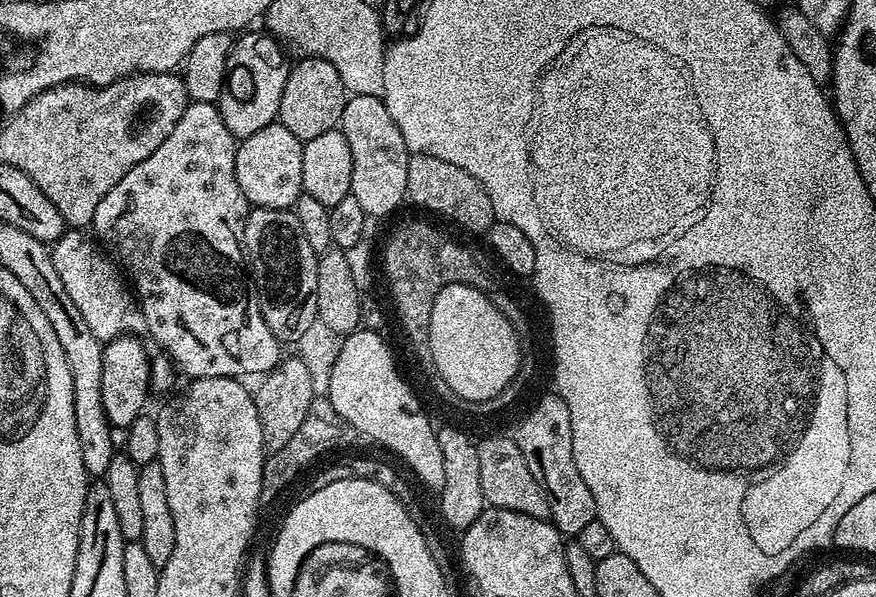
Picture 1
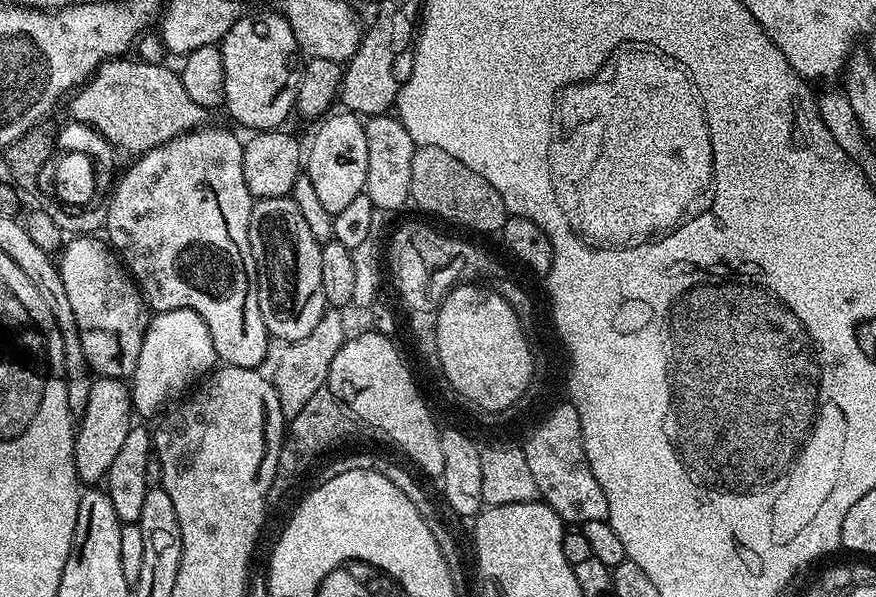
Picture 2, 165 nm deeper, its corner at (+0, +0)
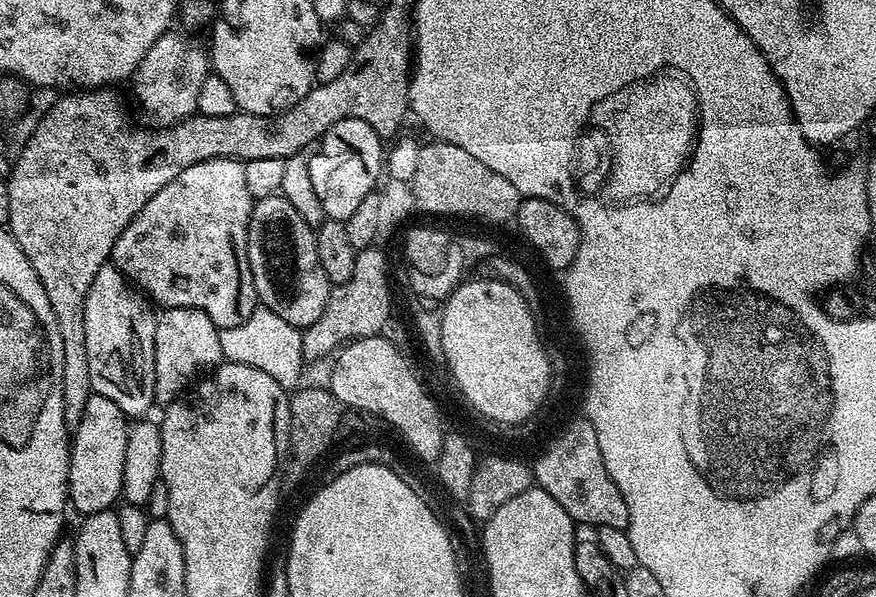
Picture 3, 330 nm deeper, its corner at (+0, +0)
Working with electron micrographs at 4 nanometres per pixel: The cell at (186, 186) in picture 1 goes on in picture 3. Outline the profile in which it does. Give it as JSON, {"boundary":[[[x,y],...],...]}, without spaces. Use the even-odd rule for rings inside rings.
{"boundary":[[[214,158],[198,162],[182,170],[174,182],[162,186],[162,190],[158,190],[158,194],[142,206],[130,226],[122,230],[112,251],[111,263],[157,305],[160,303],[164,308],[197,308],[206,313],[210,322],[214,322],[219,329],[244,324],[258,307],[248,257],[248,223],[253,203],[250,190],[246,190],[244,161]]]}

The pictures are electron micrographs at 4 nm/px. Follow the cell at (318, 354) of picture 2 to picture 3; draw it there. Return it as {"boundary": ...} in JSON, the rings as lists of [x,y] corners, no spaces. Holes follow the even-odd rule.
{"boundary":[[[357,251],[354,274],[345,284],[337,284],[329,291],[326,310],[322,310],[318,322],[314,322],[310,327],[303,329],[301,338],[302,350],[304,351],[303,359],[310,362],[310,360],[320,360],[323,356],[330,355],[329,357],[331,357],[337,349],[348,343],[345,337],[351,336],[352,332],[361,333],[367,328],[378,328],[380,324],[383,324],[384,316],[387,316],[387,306],[388,296],[384,282],[384,262],[381,260],[381,256],[377,255],[377,252]]]}

